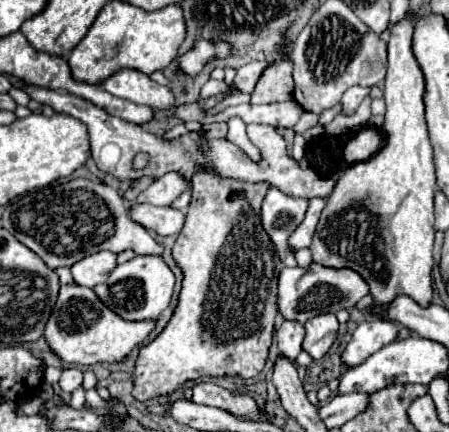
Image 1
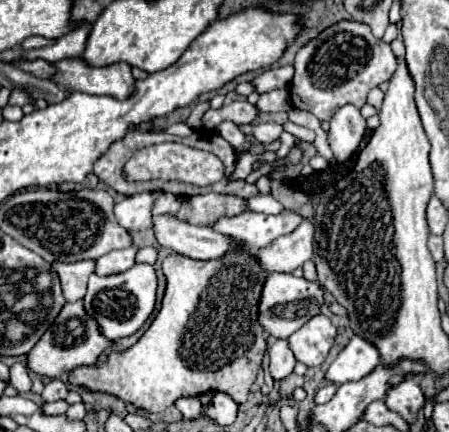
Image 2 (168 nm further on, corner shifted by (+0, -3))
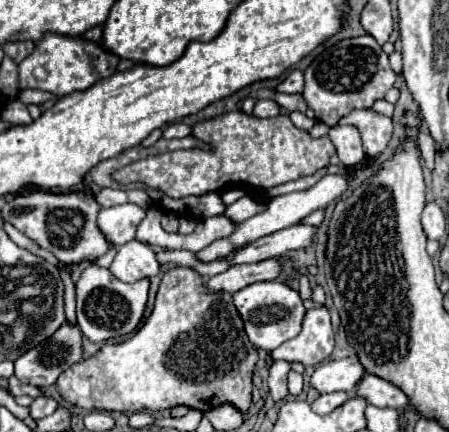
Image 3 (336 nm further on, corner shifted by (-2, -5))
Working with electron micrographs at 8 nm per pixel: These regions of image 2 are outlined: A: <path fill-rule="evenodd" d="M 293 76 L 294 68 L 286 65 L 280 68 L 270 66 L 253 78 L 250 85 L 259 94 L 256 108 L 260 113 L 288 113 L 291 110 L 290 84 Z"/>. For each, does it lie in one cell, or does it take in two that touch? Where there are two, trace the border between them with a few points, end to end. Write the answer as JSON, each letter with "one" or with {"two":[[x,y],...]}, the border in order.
{"A":{"two":[[289,89],[274,87],[259,95]]}}

